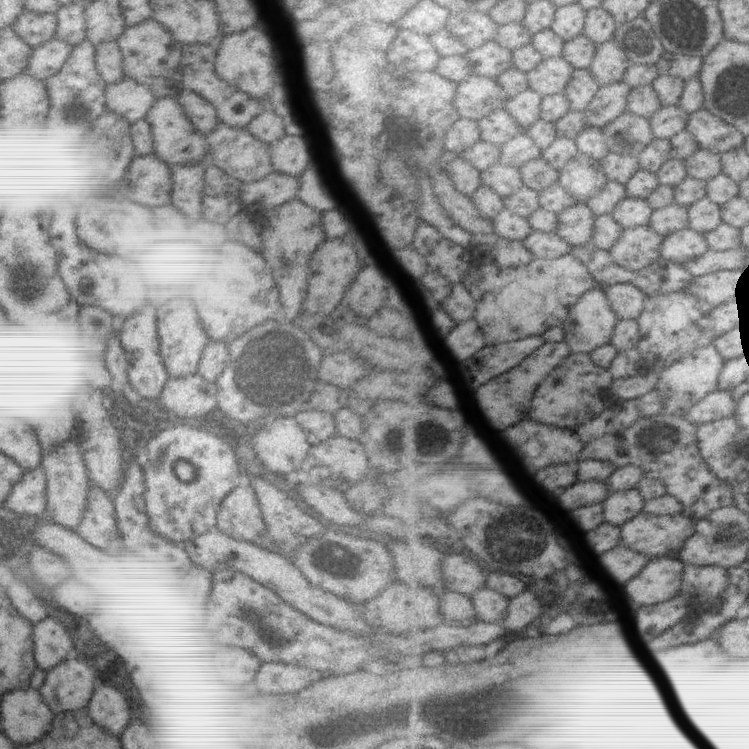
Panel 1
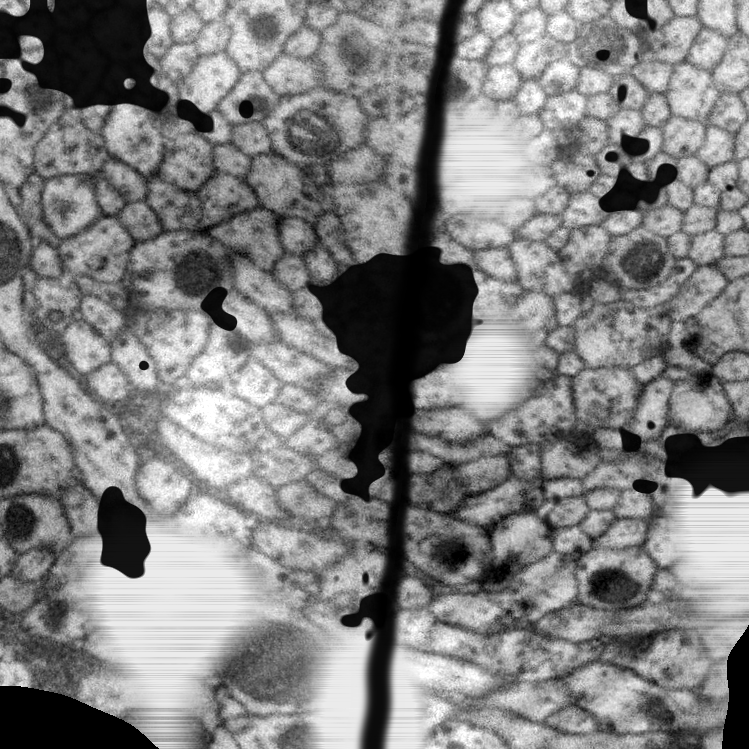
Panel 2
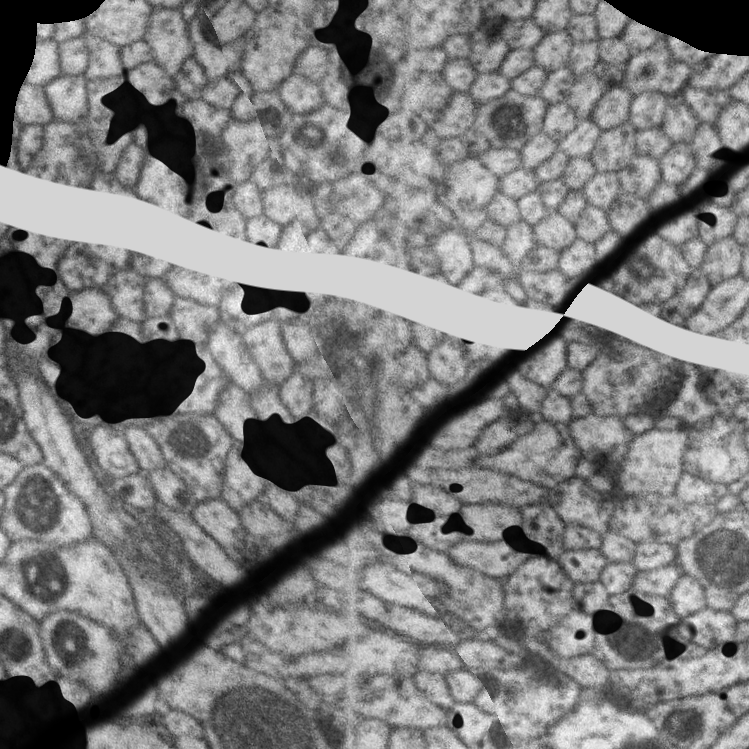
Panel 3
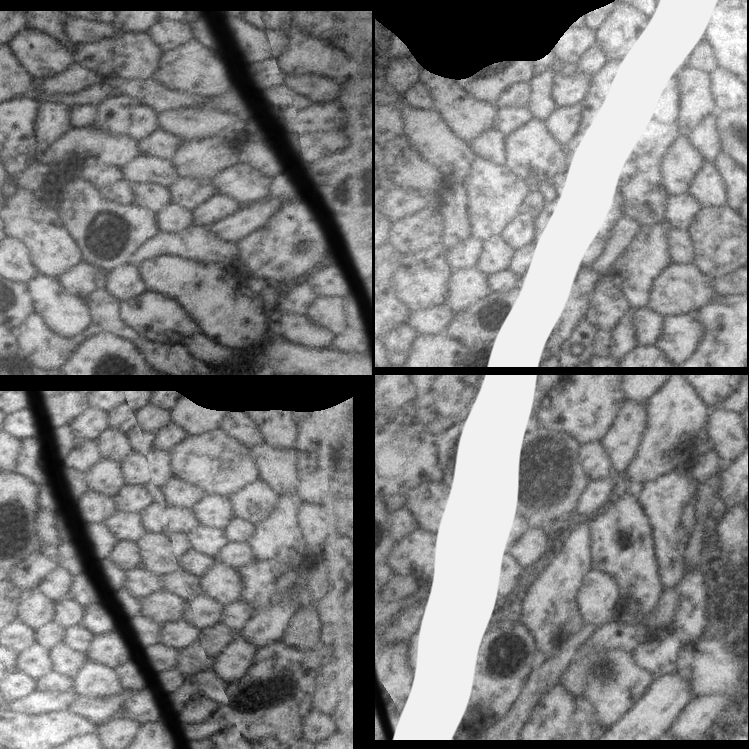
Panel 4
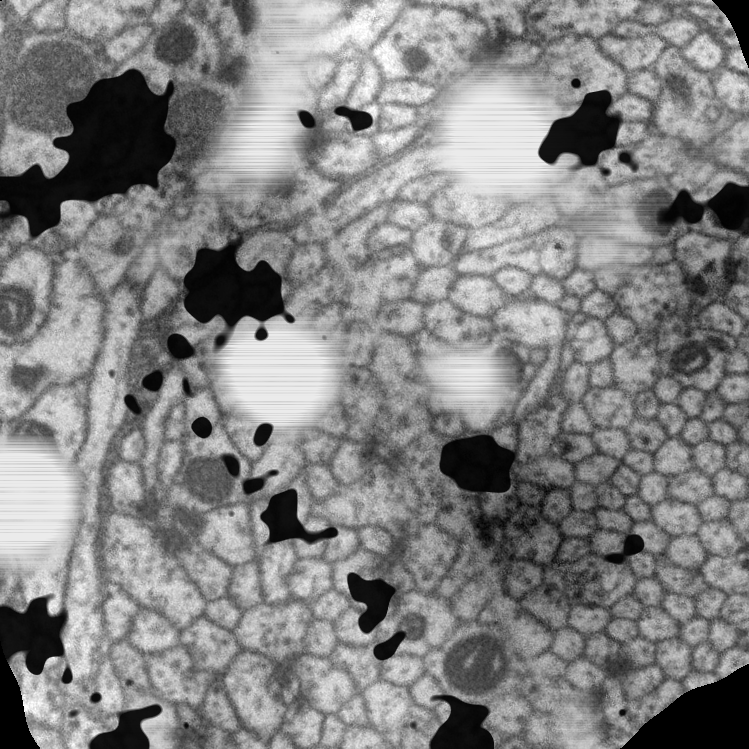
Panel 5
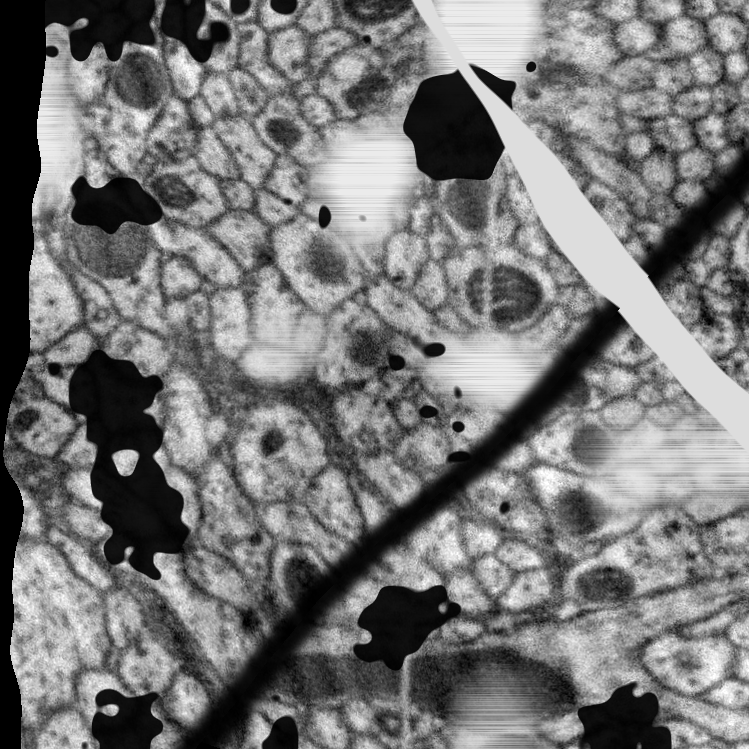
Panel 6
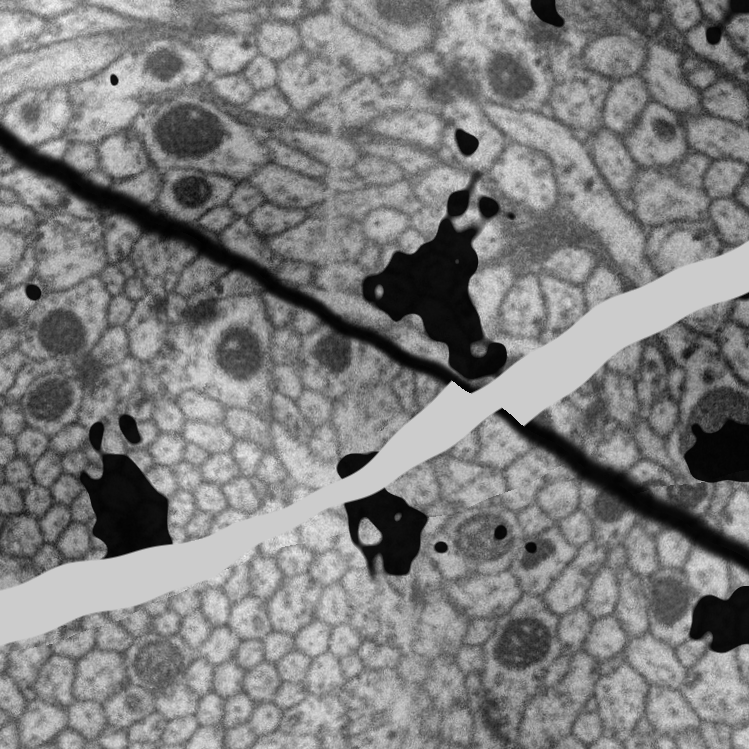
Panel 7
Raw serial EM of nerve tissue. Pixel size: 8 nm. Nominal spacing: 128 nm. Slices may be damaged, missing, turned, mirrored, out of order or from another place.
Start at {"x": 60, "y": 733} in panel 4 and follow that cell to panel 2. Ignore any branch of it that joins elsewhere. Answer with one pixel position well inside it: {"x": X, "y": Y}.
{"x": 707, "y": 284}

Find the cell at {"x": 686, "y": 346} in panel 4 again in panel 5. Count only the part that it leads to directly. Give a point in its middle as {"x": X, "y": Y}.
{"x": 151, "y": 633}

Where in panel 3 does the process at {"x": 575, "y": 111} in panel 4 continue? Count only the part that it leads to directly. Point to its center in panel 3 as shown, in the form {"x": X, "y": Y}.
{"x": 166, "y": 35}

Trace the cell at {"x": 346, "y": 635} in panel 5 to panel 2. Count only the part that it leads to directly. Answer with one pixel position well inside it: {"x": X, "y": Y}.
{"x": 251, "y": 140}

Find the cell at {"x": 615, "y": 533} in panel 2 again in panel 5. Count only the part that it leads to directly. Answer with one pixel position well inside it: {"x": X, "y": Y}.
{"x": 632, "y": 106}

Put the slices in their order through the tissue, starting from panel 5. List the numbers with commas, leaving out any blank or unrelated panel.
5, 3, 2, 7, 6, 1, 4

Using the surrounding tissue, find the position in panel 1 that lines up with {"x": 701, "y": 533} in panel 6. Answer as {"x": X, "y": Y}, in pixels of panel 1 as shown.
{"x": 628, "y": 582}

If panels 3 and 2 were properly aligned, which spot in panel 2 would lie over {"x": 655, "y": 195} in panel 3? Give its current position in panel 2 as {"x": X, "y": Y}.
{"x": 595, "y": 154}

